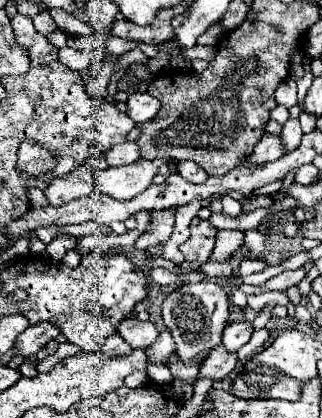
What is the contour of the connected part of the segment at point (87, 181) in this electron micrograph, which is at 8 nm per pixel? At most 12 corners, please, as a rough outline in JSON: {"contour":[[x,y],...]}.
{"contour":[[86,164],[44,190],[60,208],[94,192],[94,168]]}

